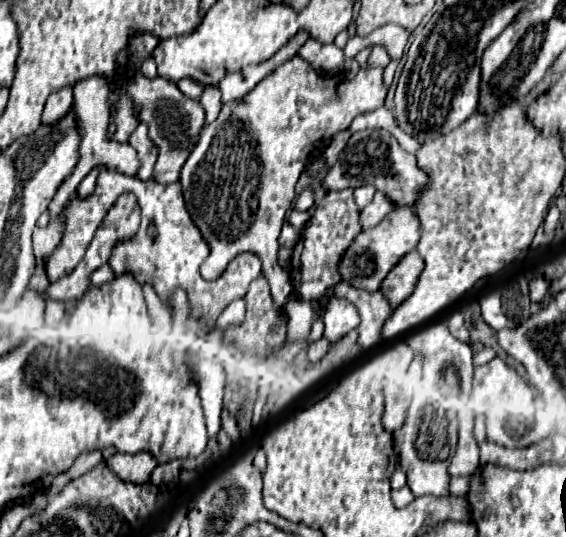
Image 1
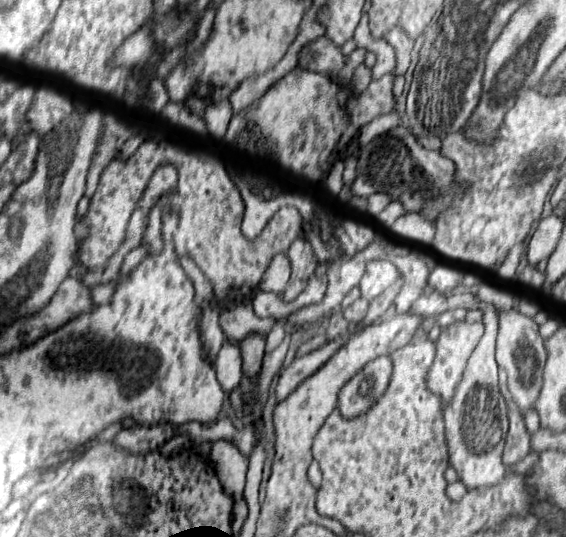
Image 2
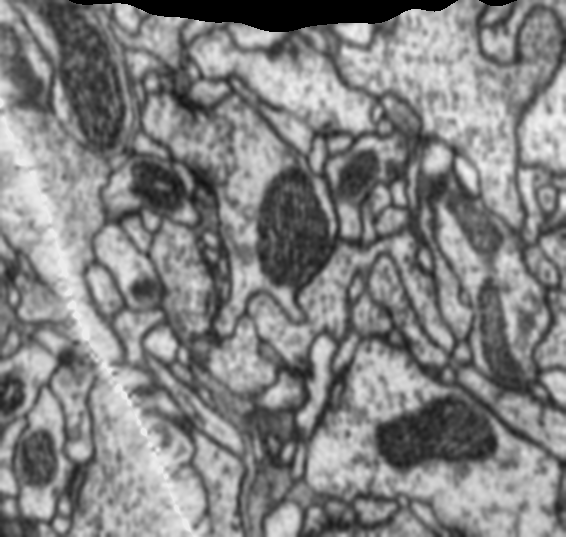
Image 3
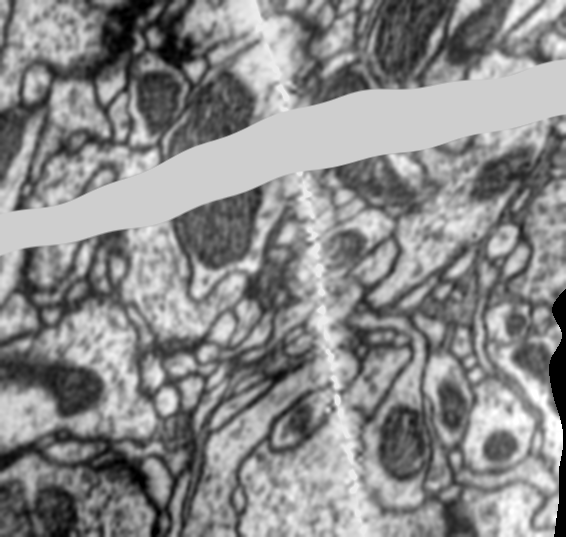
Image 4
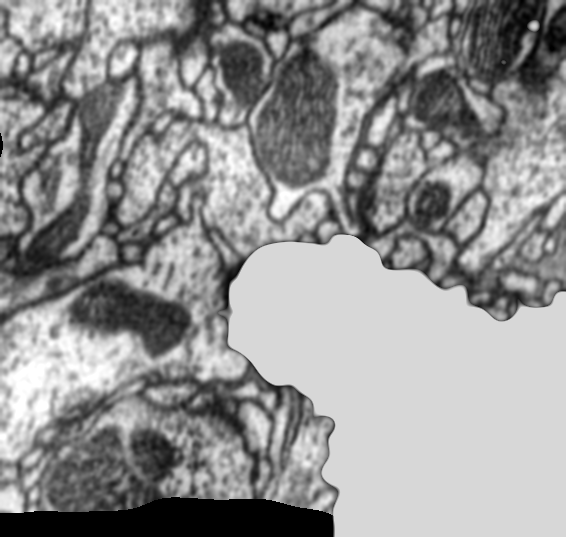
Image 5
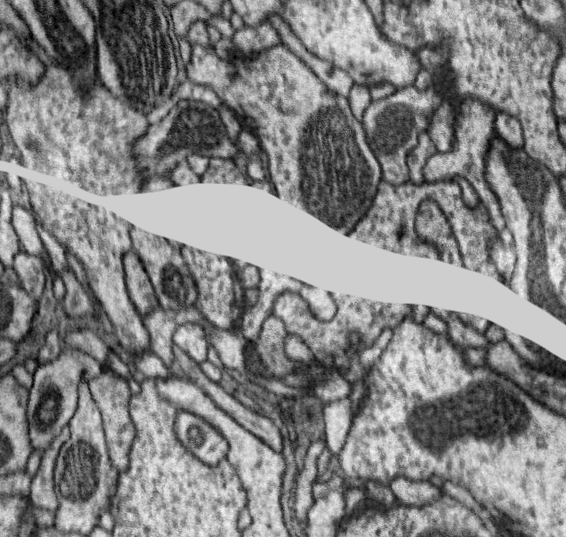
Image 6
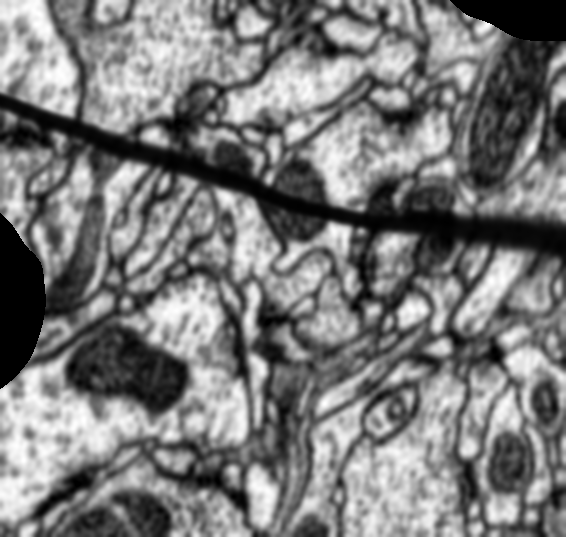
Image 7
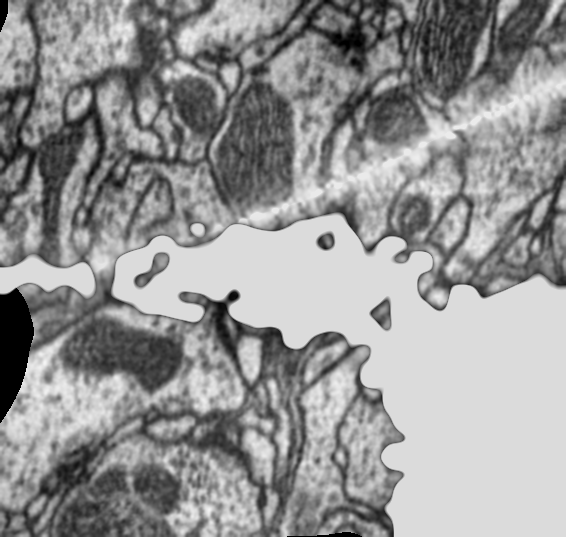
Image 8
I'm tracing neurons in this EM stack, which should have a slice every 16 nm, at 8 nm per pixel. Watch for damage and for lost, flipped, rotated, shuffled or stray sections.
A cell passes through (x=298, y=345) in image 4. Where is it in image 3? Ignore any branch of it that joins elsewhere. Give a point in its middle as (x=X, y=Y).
(x=180, y=371)

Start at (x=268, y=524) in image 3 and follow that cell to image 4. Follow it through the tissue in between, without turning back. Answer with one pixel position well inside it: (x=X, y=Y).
(x=159, y=482)

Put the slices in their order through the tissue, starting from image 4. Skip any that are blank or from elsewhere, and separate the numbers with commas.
4, 2, 5, 8, 6, 1, 7, 3

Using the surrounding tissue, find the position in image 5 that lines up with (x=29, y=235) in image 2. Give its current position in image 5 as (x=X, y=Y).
(x=64, y=189)

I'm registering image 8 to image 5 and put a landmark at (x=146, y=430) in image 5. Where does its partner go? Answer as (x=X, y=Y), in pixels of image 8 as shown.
(x=150, y=466)

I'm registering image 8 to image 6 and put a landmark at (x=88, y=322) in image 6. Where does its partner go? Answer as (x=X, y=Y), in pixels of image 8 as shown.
(x=502, y=270)

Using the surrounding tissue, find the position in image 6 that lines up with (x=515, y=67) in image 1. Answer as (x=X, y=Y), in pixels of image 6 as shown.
(x=60, y=30)

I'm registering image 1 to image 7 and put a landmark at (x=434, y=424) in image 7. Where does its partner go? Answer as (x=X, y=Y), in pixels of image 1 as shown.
(x=358, y=394)

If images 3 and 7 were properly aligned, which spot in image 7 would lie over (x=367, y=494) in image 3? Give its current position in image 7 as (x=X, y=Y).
(x=184, y=444)

